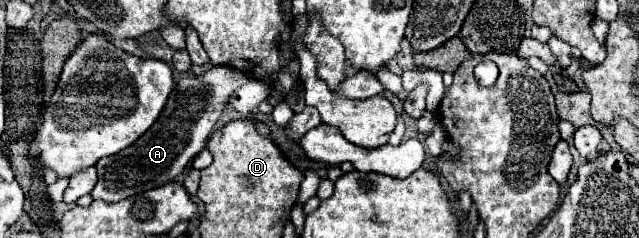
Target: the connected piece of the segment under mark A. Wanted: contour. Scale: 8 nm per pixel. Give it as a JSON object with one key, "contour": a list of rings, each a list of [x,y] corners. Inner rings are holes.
{"contour":[[[212,66],[198,78],[182,78],[172,90],[162,116],[140,140],[114,156],[98,160],[98,182],[90,196],[104,202],[120,202],[128,196],[172,182],[206,146],[222,108],[228,104],[230,94],[244,82],[248,82],[248,78],[230,66]]]}

